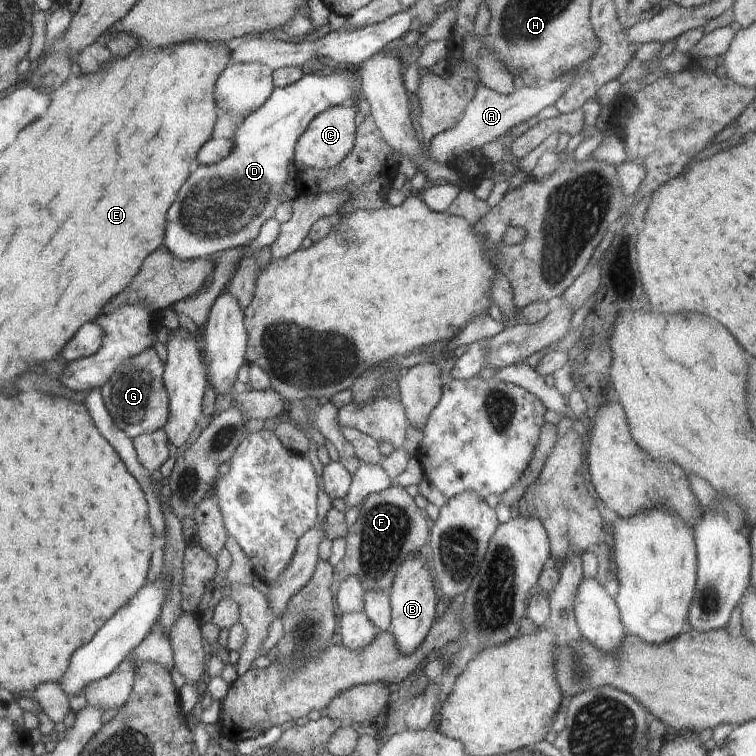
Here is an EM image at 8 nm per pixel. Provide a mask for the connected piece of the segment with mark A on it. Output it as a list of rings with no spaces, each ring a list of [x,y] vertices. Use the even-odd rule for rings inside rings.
[[[553,79],[547,83],[539,83],[536,87],[516,89],[511,94],[503,96],[483,86],[479,80],[476,83],[476,94],[470,103],[466,103],[465,111],[457,126],[447,132],[438,134],[426,148],[428,156],[438,163],[450,165],[453,158],[461,151],[482,149],[485,144],[503,138],[509,131],[523,121],[536,118],[539,112],[546,107],[553,106],[554,102],[569,88],[566,79]]]

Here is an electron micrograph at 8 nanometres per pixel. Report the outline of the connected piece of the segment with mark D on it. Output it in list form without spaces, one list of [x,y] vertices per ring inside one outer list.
[[[354,66],[350,70],[336,74],[328,69],[318,74],[303,74],[292,85],[276,87],[271,98],[250,114],[239,127],[232,140],[231,154],[212,165],[199,165],[188,180],[176,192],[174,202],[168,208],[166,216],[165,248],[182,261],[191,259],[215,258],[227,249],[246,247],[256,239],[264,220],[274,217],[278,200],[283,194],[282,186],[292,176],[289,167],[296,168],[294,148],[298,138],[306,131],[310,122],[317,116],[337,105],[352,103],[359,96],[360,70]]]

